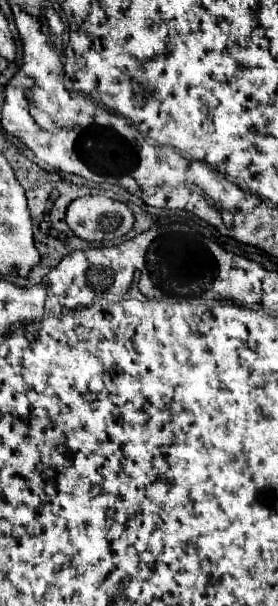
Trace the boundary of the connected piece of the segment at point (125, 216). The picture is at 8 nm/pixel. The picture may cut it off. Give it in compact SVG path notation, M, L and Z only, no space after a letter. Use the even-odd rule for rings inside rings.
M84 196L68 206L66 222L82 240L110 242L132 230L134 214L124 202L106 196Z

